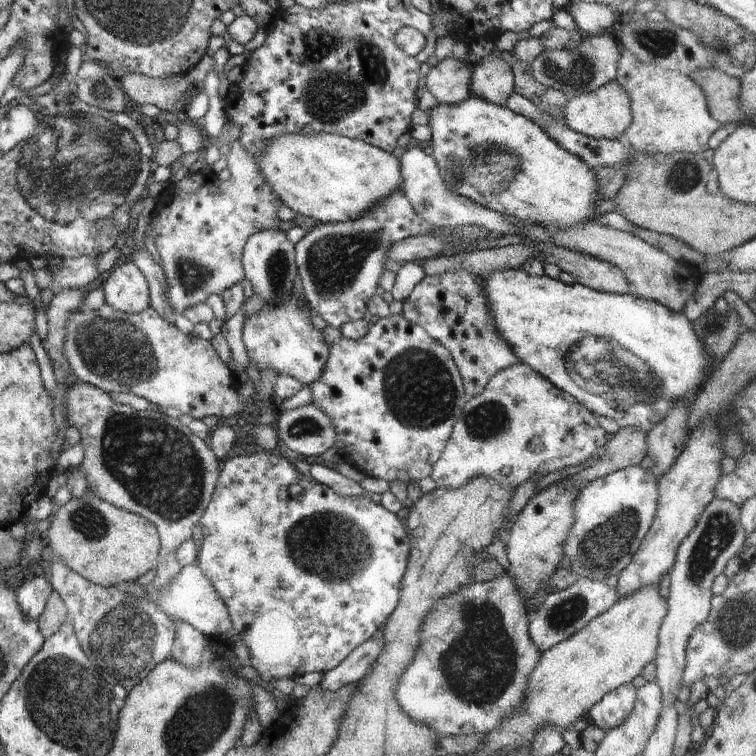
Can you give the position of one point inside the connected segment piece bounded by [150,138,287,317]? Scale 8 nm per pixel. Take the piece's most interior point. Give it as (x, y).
(200, 230)

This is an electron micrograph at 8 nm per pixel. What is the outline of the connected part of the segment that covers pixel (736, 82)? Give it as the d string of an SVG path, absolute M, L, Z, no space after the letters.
M716 66L687 75L700 84L712 118L722 126L733 122L745 124L752 120L754 115L746 115L739 106L741 82L738 78L720 72Z

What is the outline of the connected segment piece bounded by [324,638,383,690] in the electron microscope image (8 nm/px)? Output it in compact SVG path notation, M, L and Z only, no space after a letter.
M382 638L366 640L359 647L352 651L346 660L340 662L338 668L333 668L330 674L326 674L324 682L330 682L330 690L342 688L347 684L354 684L360 681L368 672L372 672L376 658L382 652Z

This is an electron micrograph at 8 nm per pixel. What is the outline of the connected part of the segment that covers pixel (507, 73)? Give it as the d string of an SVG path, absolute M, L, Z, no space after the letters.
M490 54L471 74L470 90L488 102L506 107L508 96L514 92L514 75L501 56Z

